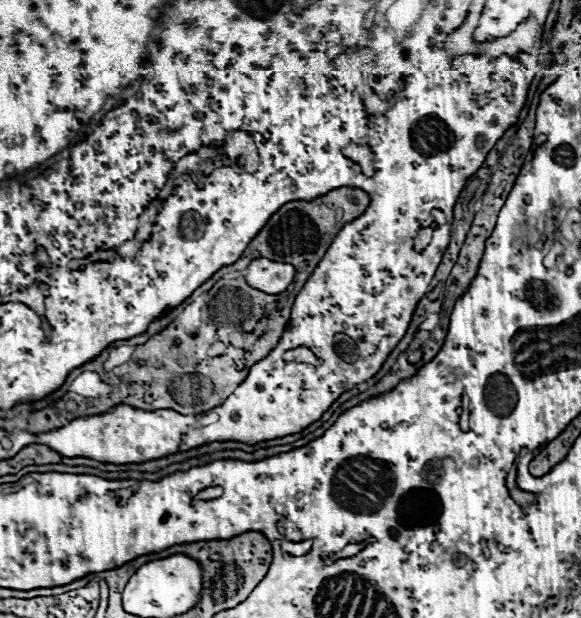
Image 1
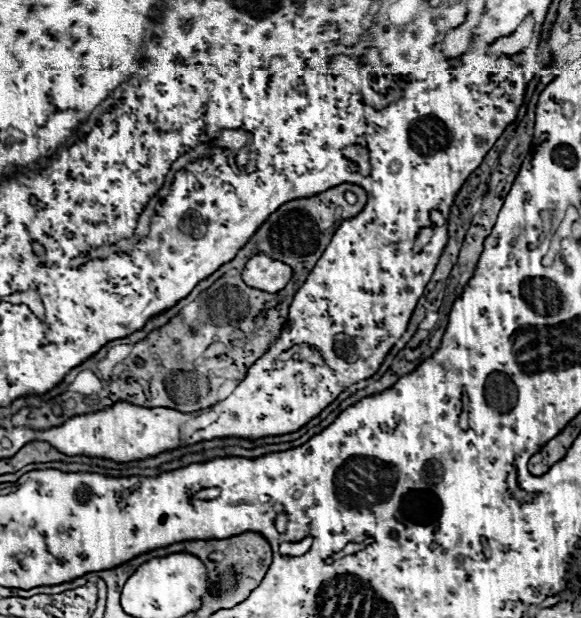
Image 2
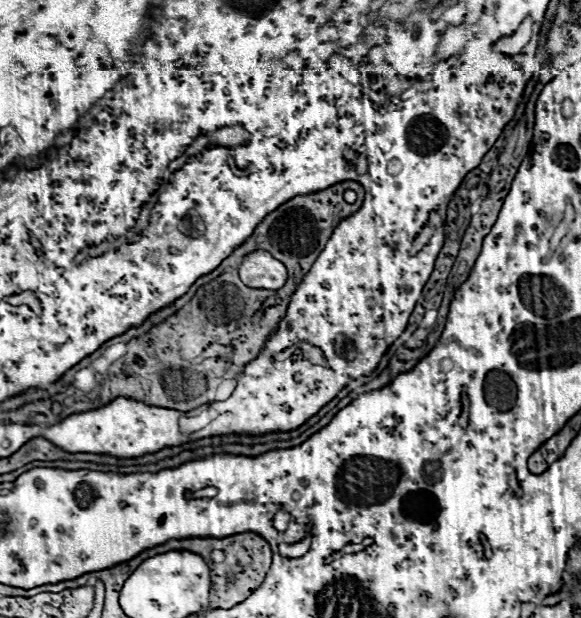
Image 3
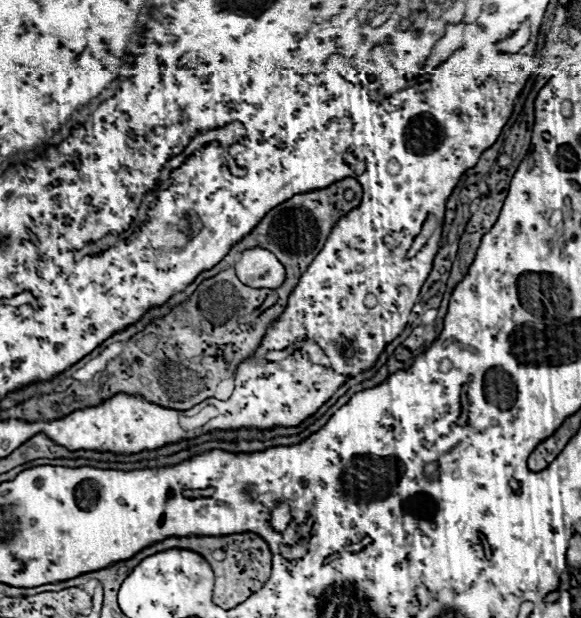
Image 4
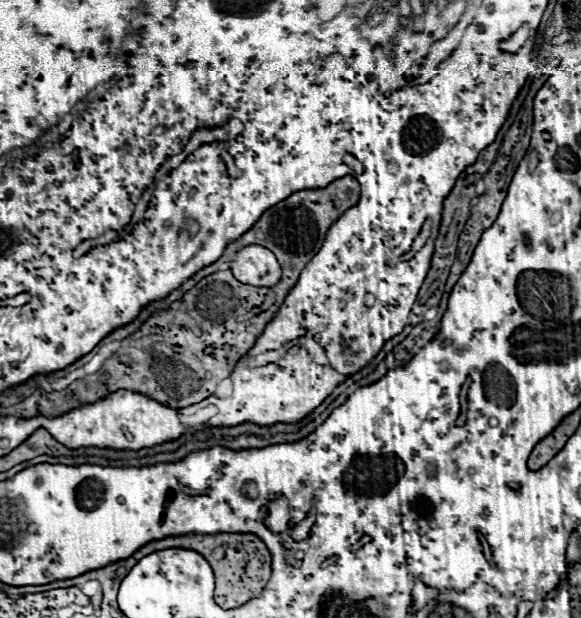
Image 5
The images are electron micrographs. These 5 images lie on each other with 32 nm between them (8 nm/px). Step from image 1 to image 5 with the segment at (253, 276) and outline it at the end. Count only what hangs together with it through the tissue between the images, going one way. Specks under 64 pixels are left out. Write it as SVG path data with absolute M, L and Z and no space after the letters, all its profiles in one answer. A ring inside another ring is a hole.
M246 246L238 252L236 260L232 262L234 276L250 286L276 286L282 278L282 268L272 252L264 246Z

